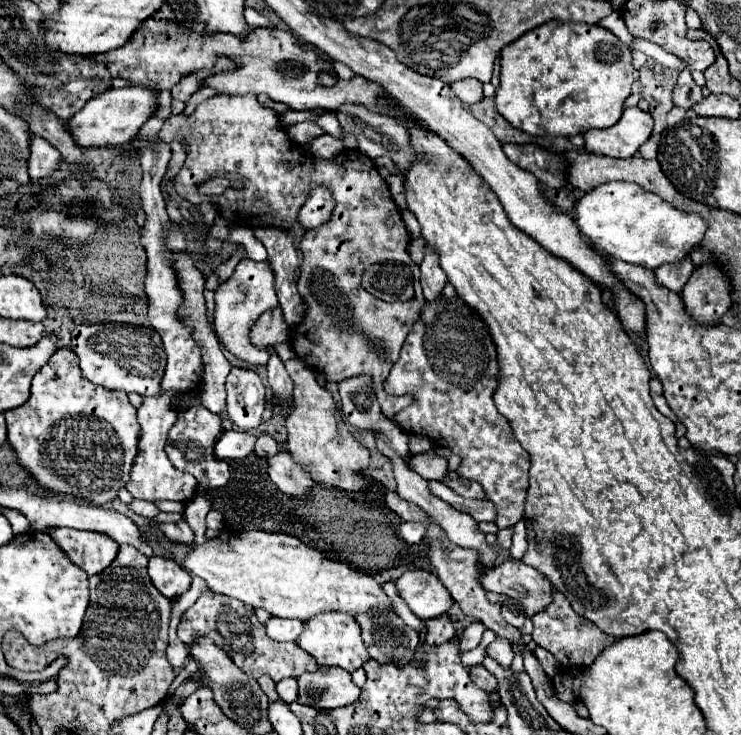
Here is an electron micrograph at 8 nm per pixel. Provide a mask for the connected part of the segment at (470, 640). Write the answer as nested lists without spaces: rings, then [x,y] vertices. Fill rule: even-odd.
[[[479,621],[471,623],[469,627],[465,627],[463,637],[459,639],[459,651],[465,653],[465,651],[469,651],[469,649],[475,649],[475,647],[481,643],[481,635],[483,635],[483,631],[485,631],[485,625],[479,623]]]

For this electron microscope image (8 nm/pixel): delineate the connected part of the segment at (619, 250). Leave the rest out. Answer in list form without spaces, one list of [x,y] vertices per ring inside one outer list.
[[[619,181],[587,191],[575,203],[575,213],[575,225],[599,251],[647,269],[657,269],[667,261],[679,261],[683,255],[691,253],[695,245],[699,245],[707,229],[699,215],[683,213],[659,195],[645,191],[635,183]]]

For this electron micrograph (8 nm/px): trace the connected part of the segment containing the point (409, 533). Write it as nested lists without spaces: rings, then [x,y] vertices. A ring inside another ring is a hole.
[[[411,521],[411,523],[401,523],[399,527],[399,535],[407,541],[407,543],[417,543],[423,539],[425,531],[427,531],[429,523],[427,521]]]

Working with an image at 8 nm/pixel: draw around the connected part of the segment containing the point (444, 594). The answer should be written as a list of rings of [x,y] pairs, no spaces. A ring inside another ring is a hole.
[[[423,569],[405,571],[397,579],[397,591],[401,599],[409,605],[409,609],[421,619],[439,617],[447,613],[453,605],[449,591],[437,579],[437,575],[427,573]]]

